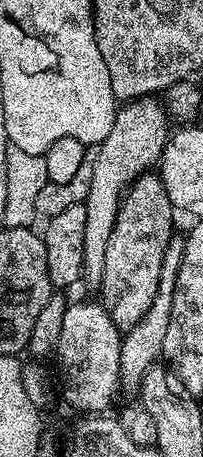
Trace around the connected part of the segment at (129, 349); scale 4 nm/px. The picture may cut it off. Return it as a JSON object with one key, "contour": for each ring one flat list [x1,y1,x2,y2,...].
{"contour":[[181,235,175,236,168,242,168,250,164,250,164,266,160,266,160,286,156,286,156,298,152,298,152,306,122,337,120,346,120,366,118,378,123,389,141,389,144,374,153,364,159,363,164,346,164,334,168,334,168,322,172,319,172,294,176,292,176,274,180,272,180,261,184,259,185,239]]}

